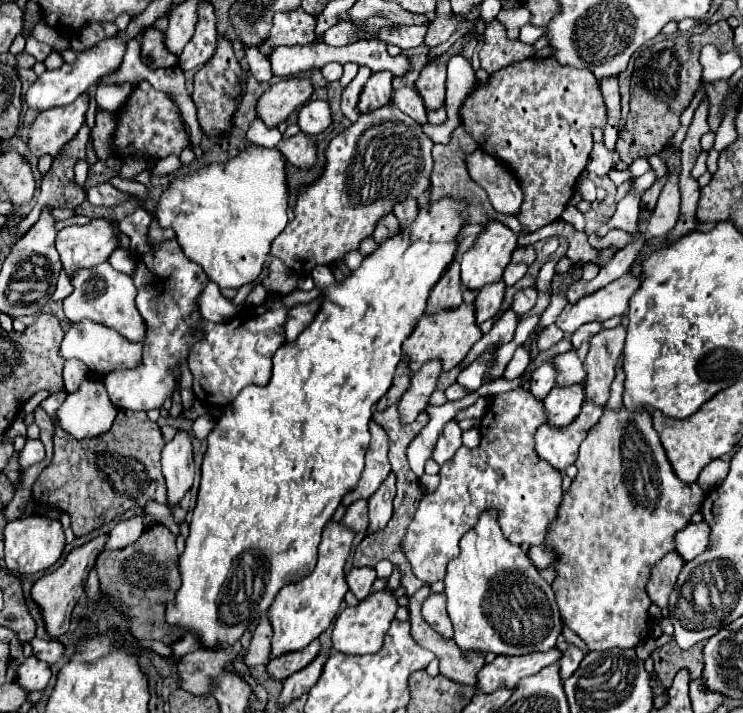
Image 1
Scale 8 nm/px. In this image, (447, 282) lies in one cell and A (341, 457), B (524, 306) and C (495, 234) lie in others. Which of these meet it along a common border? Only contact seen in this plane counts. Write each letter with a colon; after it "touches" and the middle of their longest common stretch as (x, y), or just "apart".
A: touches (436, 283)
B: apart
C: touches (459, 273)

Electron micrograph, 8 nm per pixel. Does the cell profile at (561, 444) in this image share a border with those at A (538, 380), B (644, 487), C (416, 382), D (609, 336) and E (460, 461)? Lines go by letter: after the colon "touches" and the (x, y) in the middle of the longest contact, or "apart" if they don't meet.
A: apart
B: touches (587, 433)
C: apart
D: touches (595, 404)
E: touches (539, 456)

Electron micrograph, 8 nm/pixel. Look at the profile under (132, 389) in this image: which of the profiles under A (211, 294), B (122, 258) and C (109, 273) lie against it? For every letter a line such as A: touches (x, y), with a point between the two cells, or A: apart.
A: touches (197, 298)
B: touches (135, 266)
C: touches (137, 307)

